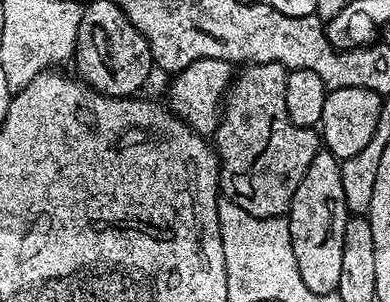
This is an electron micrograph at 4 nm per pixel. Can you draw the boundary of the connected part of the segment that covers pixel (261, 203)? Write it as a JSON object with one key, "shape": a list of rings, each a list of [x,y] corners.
{"shape":[[[276,62],[247,64],[234,75],[231,89],[223,103],[221,117],[213,135],[213,149],[219,156],[219,189],[228,202],[245,208],[258,218],[281,218],[291,208],[293,192],[305,176],[313,156],[321,149],[321,138],[310,126],[295,126],[285,108],[286,66]]]}

